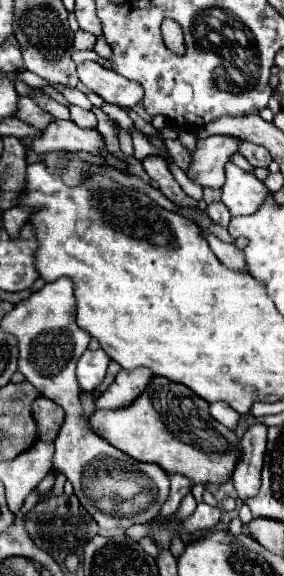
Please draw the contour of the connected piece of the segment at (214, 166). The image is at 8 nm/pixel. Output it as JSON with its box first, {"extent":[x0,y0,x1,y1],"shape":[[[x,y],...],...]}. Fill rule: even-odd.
{"extent":[187,135,237,189],"shape":[[[213,135],[207,139],[199,139],[195,151],[191,153],[187,177],[203,189],[221,189],[221,185],[225,183],[223,167],[237,151],[237,139],[229,135]]]}

